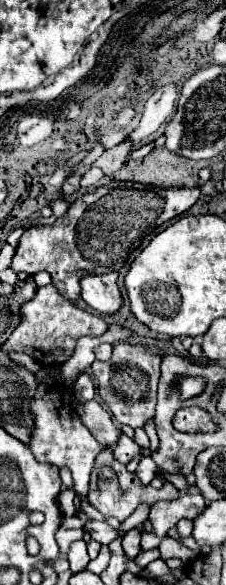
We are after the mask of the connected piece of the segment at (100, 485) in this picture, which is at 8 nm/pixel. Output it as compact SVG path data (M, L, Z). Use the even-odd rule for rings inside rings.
M105 449L97 459L95 459L95 467L93 467L93 473L91 473L91 485L89 485L89 503L99 509L105 517L117 517L119 521L123 521L125 517L129 517L141 503L155 503L155 501L173 501L179 497L179 491L169 483L165 481L161 489L147 489L147 485L143 485L139 481L139 477L135 473L129 473L125 469L123 463L119 461L113 461L113 455L111 455L111 449Z

